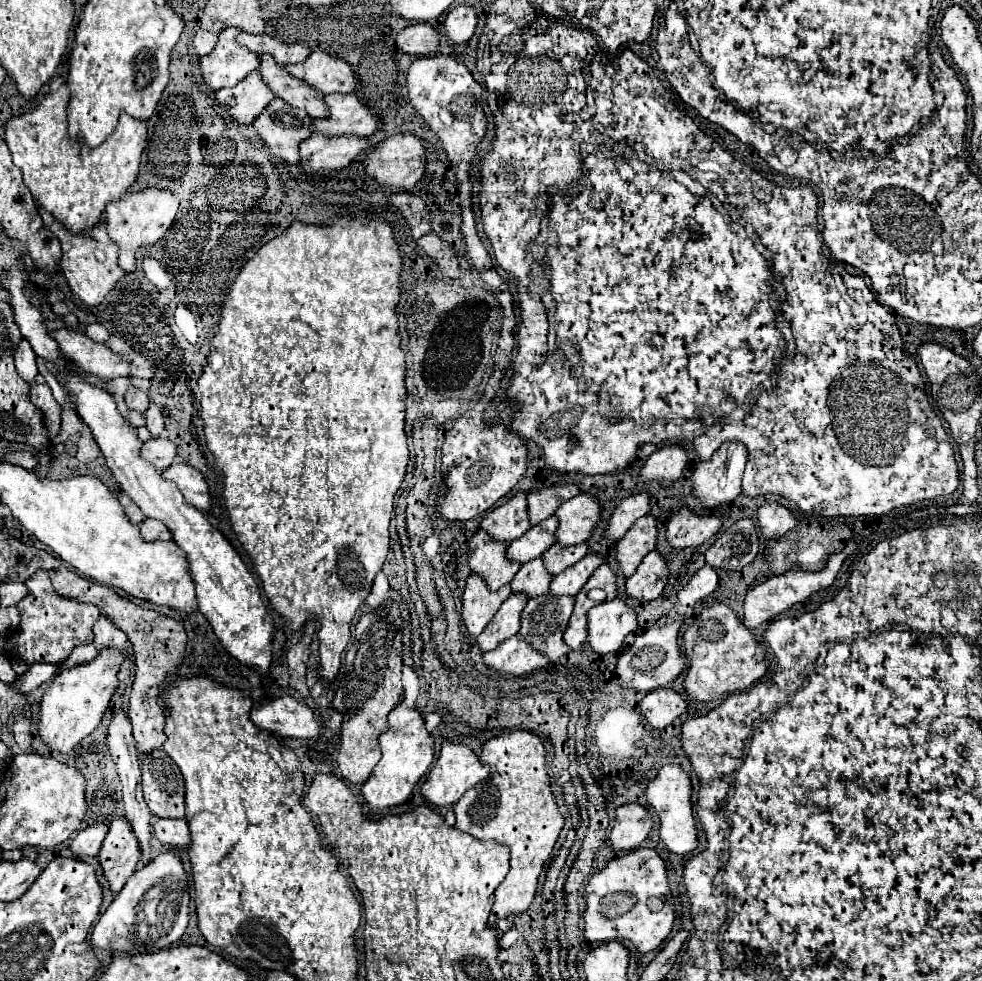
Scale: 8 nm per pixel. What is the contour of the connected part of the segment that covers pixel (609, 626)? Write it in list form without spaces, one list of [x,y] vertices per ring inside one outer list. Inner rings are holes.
[[[623,599],[599,603],[587,611],[587,643],[599,655],[619,651],[623,639],[635,631],[635,609]]]

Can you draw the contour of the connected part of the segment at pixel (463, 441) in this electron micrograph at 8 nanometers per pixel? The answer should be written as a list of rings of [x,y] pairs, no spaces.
[[[497,366],[493,369],[483,397],[473,405],[472,409],[461,417],[457,417],[451,429],[445,433],[445,441],[441,449],[443,453],[441,487],[445,487],[445,491],[441,491],[441,495],[435,501],[437,501],[437,511],[441,513],[441,517],[453,523],[475,519],[483,511],[491,509],[495,501],[505,497],[517,485],[517,481],[523,477],[527,469],[527,451],[521,439],[509,433],[507,427],[503,425],[489,427],[489,424],[482,419],[485,409],[495,396],[494,393],[502,377],[501,370]]]

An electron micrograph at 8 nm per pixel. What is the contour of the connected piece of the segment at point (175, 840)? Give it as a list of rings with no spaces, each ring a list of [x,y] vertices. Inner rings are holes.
[[[155,819],[153,831],[161,843],[167,843],[173,847],[183,849],[183,847],[189,847],[189,843],[191,843],[189,827],[187,827],[185,819]]]

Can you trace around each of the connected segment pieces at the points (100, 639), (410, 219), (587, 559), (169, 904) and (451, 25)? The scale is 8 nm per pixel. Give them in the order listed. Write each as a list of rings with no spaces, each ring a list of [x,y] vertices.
[[[99,617],[99,621],[93,625],[93,633],[95,633],[95,649],[103,651],[103,649],[115,649],[125,657],[125,667],[129,667],[131,659],[129,659],[129,639],[127,635],[117,629],[115,625],[111,625],[111,621],[107,621],[107,617]]]
[[[405,191],[395,193],[391,199],[393,205],[405,216],[414,240],[431,231],[429,227],[430,208],[424,199]]]
[[[595,553],[585,555],[581,561],[577,561],[575,565],[567,567],[567,571],[559,573],[553,577],[551,581],[551,595],[561,597],[561,595],[577,595],[579,589],[587,583],[587,579],[591,577],[591,573],[603,563],[603,559]]]
[[[167,851],[149,865],[137,869],[91,933],[95,949],[111,949],[119,955],[161,951],[181,939],[189,923],[189,883],[179,855]]]
[[[459,5],[453,11],[447,13],[443,21],[443,29],[449,41],[453,43],[465,43],[473,37],[477,25],[477,13],[469,5]]]

